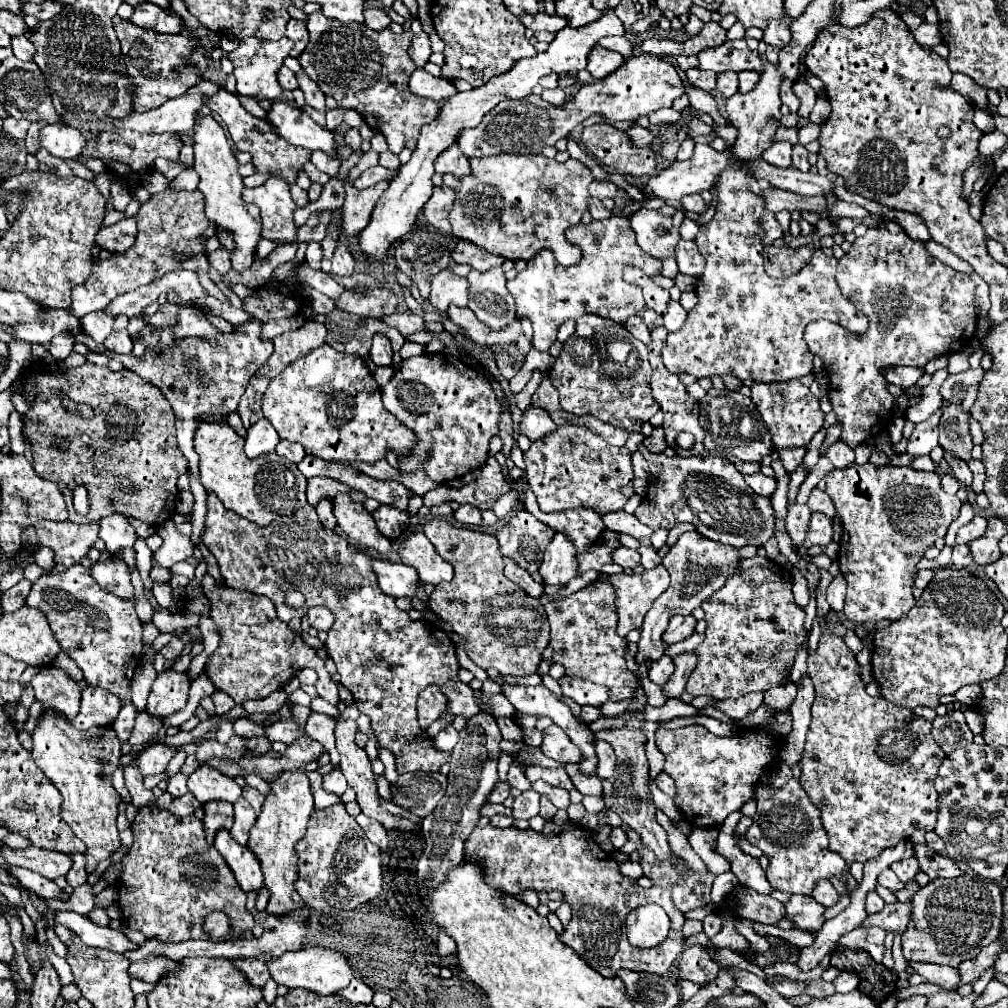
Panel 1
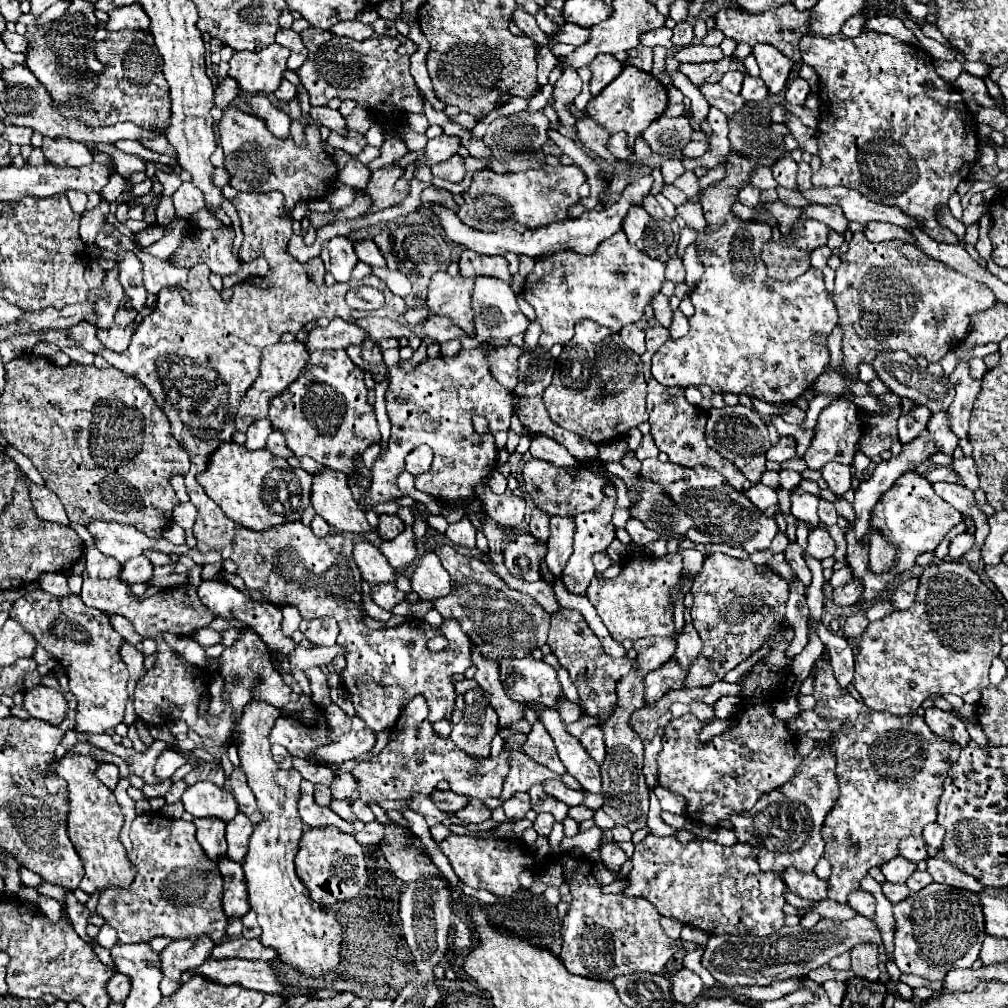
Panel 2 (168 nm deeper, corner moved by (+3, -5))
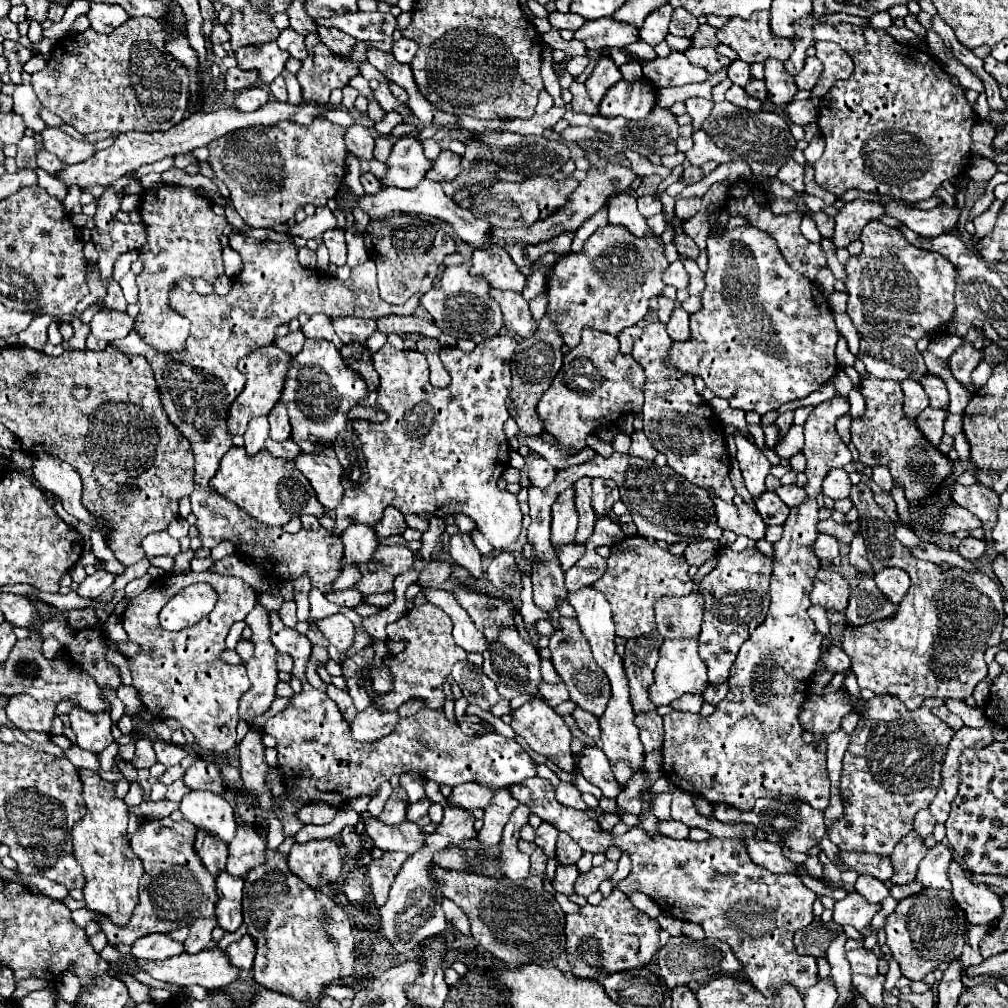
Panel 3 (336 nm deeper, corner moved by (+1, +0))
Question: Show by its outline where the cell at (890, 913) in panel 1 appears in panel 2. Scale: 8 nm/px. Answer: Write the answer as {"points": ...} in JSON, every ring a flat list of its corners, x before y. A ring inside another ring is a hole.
{"points":[[856,916,854,920,820,920,812,928,802,926,784,926,778,934,768,938,756,936,710,936,704,954,702,966,714,976,716,982,734,988,734,986,770,986,776,980,806,976,810,970,830,962,834,956,850,950,856,944,874,942,880,944,880,932,874,922,866,916]]}

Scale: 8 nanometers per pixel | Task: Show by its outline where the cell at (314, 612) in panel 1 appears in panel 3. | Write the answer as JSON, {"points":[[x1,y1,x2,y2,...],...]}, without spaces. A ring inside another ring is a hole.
{"points":[[328,615,316,621,316,627,322,635,340,651,340,663,344,661,344,651,352,645,354,639,354,625,344,615]]}

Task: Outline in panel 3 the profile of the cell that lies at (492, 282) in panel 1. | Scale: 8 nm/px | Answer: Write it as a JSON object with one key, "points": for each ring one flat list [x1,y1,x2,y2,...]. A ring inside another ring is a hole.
{"points":[[490,289,490,297,500,305,504,327,520,337,532,337,536,331,536,323,532,319,532,313,528,309,528,303,522,299,516,291,502,291,502,289]]}

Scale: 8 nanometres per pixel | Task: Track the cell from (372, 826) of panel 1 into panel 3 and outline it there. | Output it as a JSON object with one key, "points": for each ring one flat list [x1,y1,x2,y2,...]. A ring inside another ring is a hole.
{"points":[[402,787,394,789,394,793,390,795,384,811,380,813,380,821,386,823,386,825,394,825,394,823,402,823,404,821,404,815,406,815,406,791]]}

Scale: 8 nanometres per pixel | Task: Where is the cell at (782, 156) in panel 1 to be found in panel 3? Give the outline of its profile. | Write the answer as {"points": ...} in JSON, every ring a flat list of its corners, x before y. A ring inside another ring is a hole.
{"points":[[788,159,782,167,780,167,780,171,778,171,778,175,776,175,782,183,786,183,786,185,790,185,794,191,804,191,804,167,802,165,798,165,794,159]]}

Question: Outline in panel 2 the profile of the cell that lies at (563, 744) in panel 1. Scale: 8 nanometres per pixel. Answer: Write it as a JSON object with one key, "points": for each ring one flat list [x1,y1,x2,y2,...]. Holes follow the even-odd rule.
{"points":[[536,720,530,728,530,732,526,734,526,744,524,744,524,752,536,760,538,764,544,764,546,768,550,768,556,774,564,774,566,768,564,764,558,760,558,752,554,748,554,740,550,740,550,734,546,732,544,724,540,720]]}

